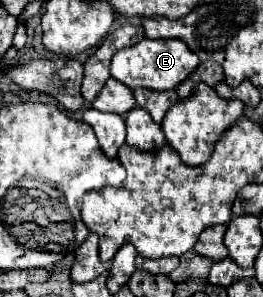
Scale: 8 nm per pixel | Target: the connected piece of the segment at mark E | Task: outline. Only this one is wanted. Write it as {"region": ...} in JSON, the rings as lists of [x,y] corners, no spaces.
{"region":[[[145,38],[135,46],[119,50],[111,60],[111,76],[125,84],[127,88],[147,88],[147,90],[175,90],[189,74],[199,66],[199,58],[181,40],[151,40]]]}

